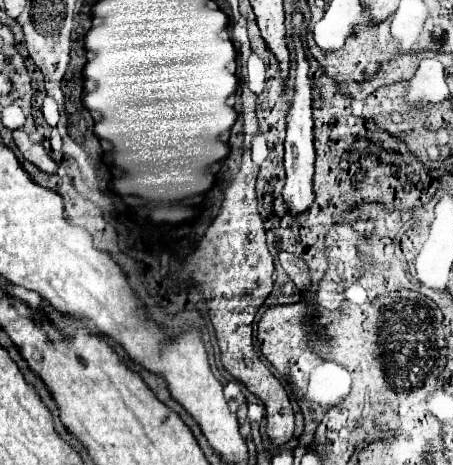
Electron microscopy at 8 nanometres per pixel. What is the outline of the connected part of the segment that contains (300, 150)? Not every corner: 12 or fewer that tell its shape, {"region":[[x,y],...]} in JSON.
{"region":[[296,37],[296,93],[288,111],[286,183],[292,217],[314,203],[308,61]]}

